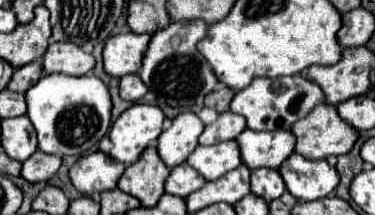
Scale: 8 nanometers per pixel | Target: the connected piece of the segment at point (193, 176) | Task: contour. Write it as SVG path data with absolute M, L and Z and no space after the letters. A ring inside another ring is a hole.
M185 162L185 164L179 164L171 170L171 174L165 182L165 192L185 198L191 192L199 190L203 184L205 184L205 178Z

